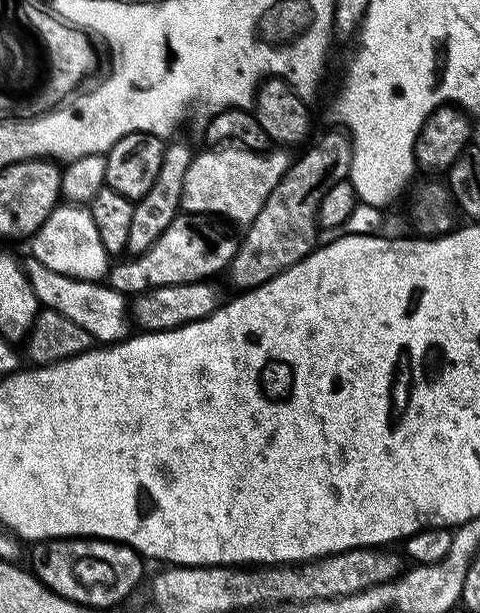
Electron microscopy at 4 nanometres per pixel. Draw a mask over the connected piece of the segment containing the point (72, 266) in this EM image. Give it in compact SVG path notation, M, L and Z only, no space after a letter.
M57 205L50 217L46 217L45 223L31 236L30 243L32 257L46 265L47 269L66 277L100 281L109 274L110 256L102 245L102 237L98 237L98 225L94 225L94 217L87 206Z

